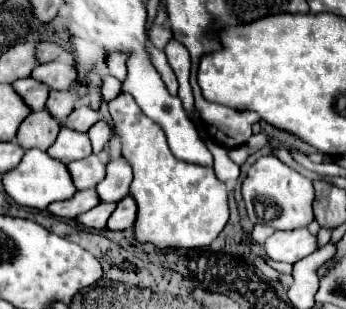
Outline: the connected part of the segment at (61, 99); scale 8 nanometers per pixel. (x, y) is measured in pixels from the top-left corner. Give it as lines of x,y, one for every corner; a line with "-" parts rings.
51,90
49,98
47,98
45,110
49,110
49,114
55,114
55,118
61,120
61,118
67,118
71,114
71,110
73,110
77,100
79,100
77,92
71,92
71,90
65,90
65,92

